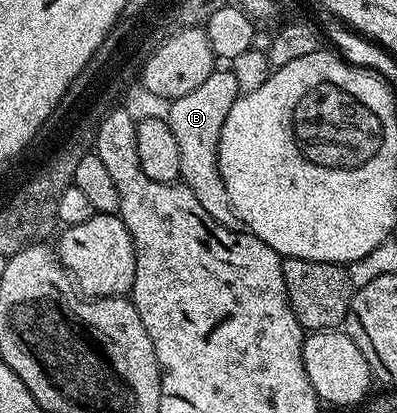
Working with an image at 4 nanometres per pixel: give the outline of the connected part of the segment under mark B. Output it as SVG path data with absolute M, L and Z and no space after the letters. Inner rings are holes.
M214 70L206 82L201 82L190 90L190 94L182 94L177 100L167 105L166 119L174 134L174 142L178 142L178 162L180 163L180 180L198 198L202 210L227 228L241 227L238 214L230 202L230 194L226 194L226 182L220 173L220 135L226 122L226 114L230 114L230 106L242 93L238 86L238 78L230 70Z

